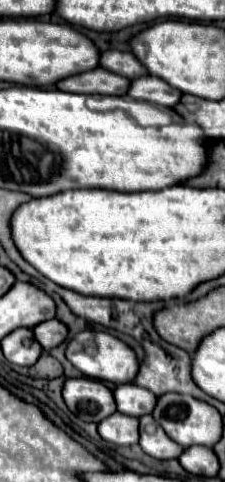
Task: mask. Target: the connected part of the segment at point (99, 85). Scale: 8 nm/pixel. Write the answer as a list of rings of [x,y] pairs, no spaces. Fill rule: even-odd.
[[[97,67],[89,73],[67,77],[57,83],[59,89],[69,93],[85,93],[85,95],[99,93],[99,95],[119,95],[119,97],[127,95],[127,85],[131,85],[131,79],[119,77],[103,67]]]

